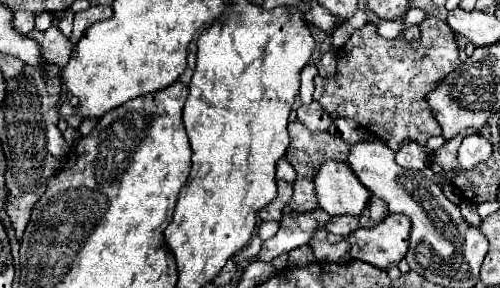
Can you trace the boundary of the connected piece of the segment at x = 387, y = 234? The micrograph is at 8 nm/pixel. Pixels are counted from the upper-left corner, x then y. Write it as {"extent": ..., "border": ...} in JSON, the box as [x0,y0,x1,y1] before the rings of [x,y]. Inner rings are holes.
{"extent":[349,213,411,269],"border":[[[389,213],[377,227],[357,229],[349,235],[351,257],[371,263],[379,269],[399,263],[407,253],[409,227],[411,223],[405,215]]]}

